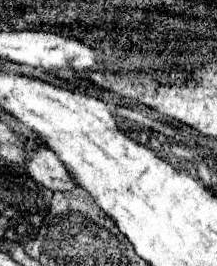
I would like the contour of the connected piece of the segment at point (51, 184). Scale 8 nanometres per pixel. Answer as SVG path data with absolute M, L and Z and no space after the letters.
M36 145L32 151L28 151L26 173L34 181L42 183L44 187L48 187L52 191L70 191L74 187L66 169L64 169L64 165L44 145Z

